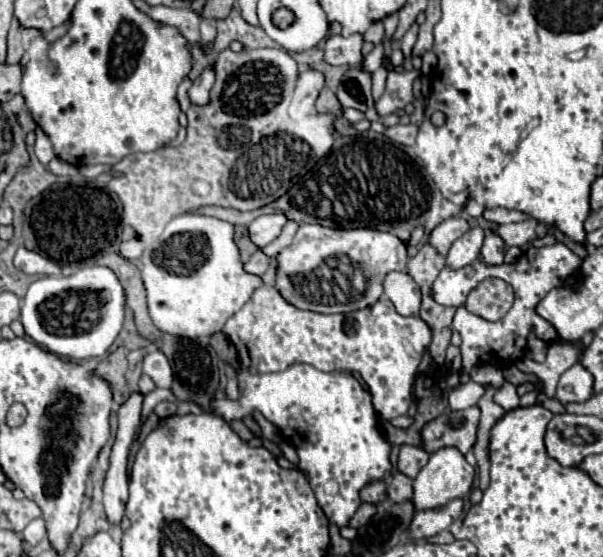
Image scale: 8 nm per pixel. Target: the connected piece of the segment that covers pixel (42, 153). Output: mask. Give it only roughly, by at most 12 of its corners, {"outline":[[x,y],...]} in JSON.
{"outline":[[35,129],[35,155],[47,165],[55,155],[43,129]]}

